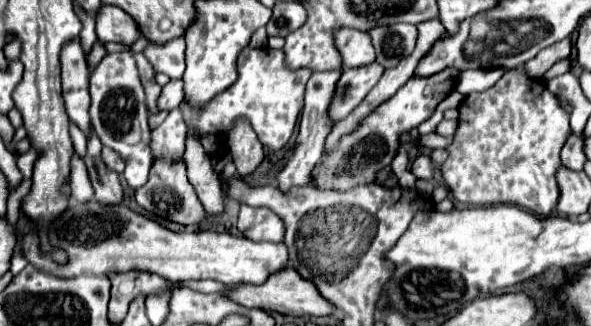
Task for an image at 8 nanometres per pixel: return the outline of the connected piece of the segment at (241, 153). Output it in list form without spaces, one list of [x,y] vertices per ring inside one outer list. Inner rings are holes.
[[[236,119],[232,131],[226,133],[226,147],[232,153],[234,165],[238,169],[240,177],[250,175],[264,159],[264,149],[258,141],[258,135],[252,131],[252,125],[248,119]]]

